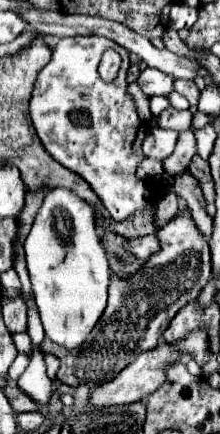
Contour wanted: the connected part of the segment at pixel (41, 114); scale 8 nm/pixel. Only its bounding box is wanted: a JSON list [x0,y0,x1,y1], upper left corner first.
[29,37,161,221]

